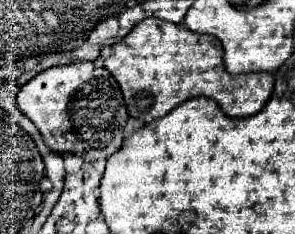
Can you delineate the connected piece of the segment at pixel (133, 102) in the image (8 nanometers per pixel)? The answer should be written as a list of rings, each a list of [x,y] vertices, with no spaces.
[[[159,18],[141,20],[121,42],[103,46],[101,56],[105,60],[105,68],[113,74],[123,92],[129,116],[143,120],[145,124],[165,116],[177,104],[193,96],[217,100],[223,112],[231,118],[247,118],[259,112],[273,92],[271,72],[229,74],[223,66],[223,48],[219,40]]]

